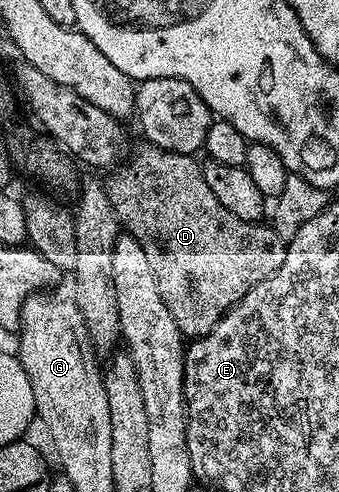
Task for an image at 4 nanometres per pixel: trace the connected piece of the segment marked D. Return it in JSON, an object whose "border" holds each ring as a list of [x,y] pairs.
{"border":[[[145,147],[146,149],[138,149],[134,153],[134,158],[123,160],[121,164],[113,170],[114,173],[110,177],[110,181],[105,182],[106,192],[110,195],[110,205],[114,208],[114,215],[119,226],[122,225],[127,234],[135,237],[136,240],[144,247],[144,255],[148,255],[148,263],[152,267],[152,271],[158,280],[160,287],[160,295],[165,299],[168,311],[176,319],[178,330],[181,331],[183,338],[197,339],[206,333],[214,330],[214,322],[222,320],[227,309],[231,309],[235,303],[248,291],[252,291],[252,287],[256,287],[256,283],[260,283],[264,279],[268,279],[278,270],[284,263],[286,258],[287,242],[277,237],[277,233],[273,227],[266,223],[255,223],[253,221],[245,221],[237,217],[232,211],[228,211],[228,207],[224,207],[224,203],[220,203],[220,199],[216,199],[216,195],[212,195],[212,187],[208,187],[208,183],[202,174],[203,166],[194,162],[195,158],[189,153],[173,153],[167,149],[155,149],[153,147]]]}

